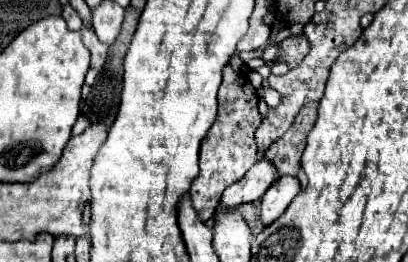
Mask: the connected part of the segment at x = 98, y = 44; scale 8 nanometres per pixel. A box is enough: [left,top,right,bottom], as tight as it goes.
[80,27,108,85]

